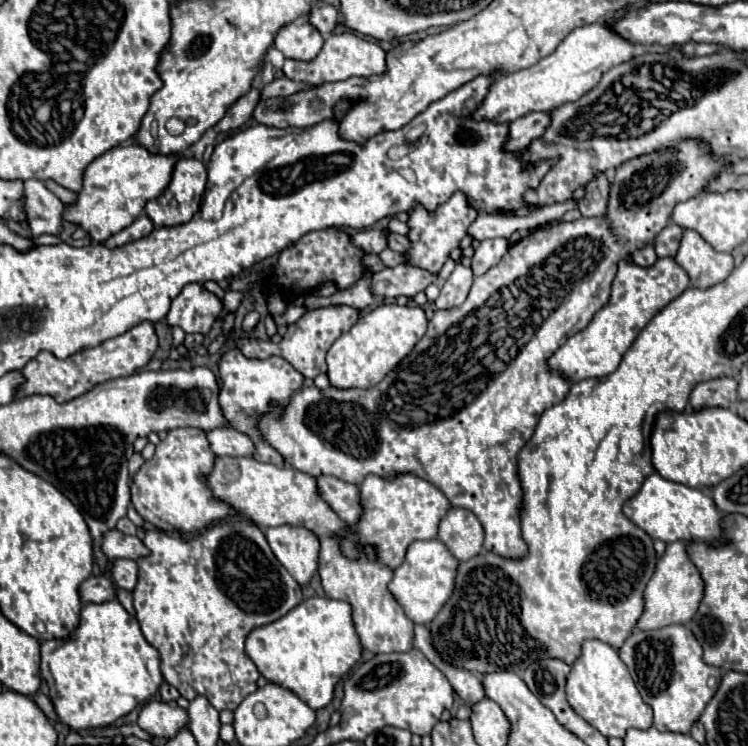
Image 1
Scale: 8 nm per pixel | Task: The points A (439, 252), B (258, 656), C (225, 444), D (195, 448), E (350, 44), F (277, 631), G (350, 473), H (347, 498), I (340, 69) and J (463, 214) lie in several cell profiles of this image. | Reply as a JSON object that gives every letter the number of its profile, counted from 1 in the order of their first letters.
{"A":1,"B":2,"C":3,"D":4,"E":5,"F":2,"G":6,"H":7,"I":5,"J":1}

